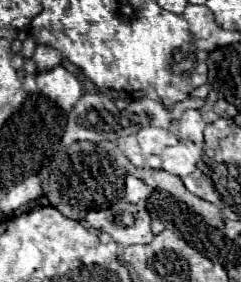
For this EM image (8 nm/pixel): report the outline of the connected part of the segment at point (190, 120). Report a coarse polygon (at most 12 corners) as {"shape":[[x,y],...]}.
{"shape":[[187,110],[179,120],[179,138],[203,144],[205,122],[199,110]]}

